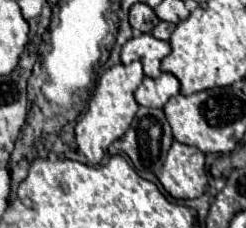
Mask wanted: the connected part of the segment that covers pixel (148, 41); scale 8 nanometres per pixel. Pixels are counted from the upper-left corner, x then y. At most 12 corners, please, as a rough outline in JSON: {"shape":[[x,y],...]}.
{"shape":[[152,34],[130,38],[122,46],[122,64],[140,60],[144,74],[158,78],[170,44]]}

